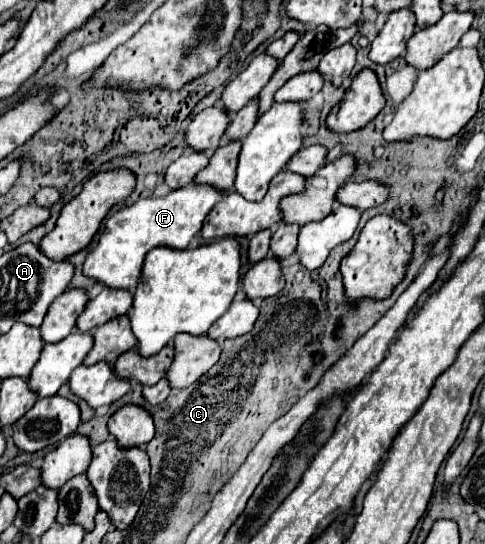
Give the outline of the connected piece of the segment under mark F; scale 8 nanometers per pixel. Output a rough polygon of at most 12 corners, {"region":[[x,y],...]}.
{"region":[[172,190],[104,220],[82,274],[134,292],[142,258],[186,248],[224,194]]}

